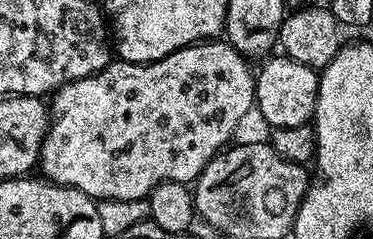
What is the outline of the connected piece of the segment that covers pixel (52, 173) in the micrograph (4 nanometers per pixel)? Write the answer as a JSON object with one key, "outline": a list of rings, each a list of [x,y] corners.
{"outline":[[[205,40],[196,43],[195,46],[184,46],[180,50],[170,52],[170,56],[166,56],[157,62],[113,60],[97,74],[91,74],[82,80],[67,82],[55,91],[50,98],[48,135],[44,138],[44,143],[40,149],[39,173],[49,182],[57,182],[59,186],[73,186],[76,190],[82,191],[83,194],[89,194],[91,198],[97,200],[106,198],[113,198],[114,200],[147,198],[159,182],[195,183],[211,158],[216,157],[233,141],[232,133],[239,128],[240,121],[248,113],[253,113],[256,100],[256,74],[254,73],[254,66],[253,70],[252,66],[253,63],[245,58],[243,54],[239,54],[227,40]]]}

